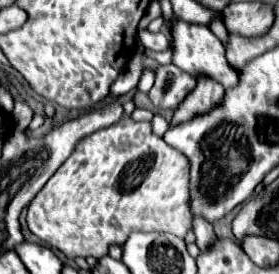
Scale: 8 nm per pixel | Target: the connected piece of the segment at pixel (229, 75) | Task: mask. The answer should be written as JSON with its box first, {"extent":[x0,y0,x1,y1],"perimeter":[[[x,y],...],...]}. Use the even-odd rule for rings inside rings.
{"extent":[171,20,239,88],"perimeter":[[[175,20],[171,36],[173,36],[173,64],[175,66],[189,72],[191,76],[215,76],[215,80],[219,80],[225,88],[235,86],[235,80],[239,80],[239,76],[227,64],[225,48],[223,48],[221,40],[207,26],[187,24],[183,20]]]}

